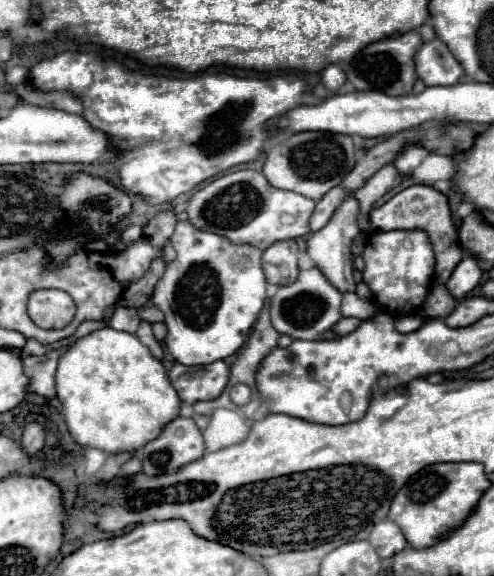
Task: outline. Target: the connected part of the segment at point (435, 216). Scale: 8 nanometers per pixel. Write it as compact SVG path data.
M409 186L401 190L397 196L393 196L387 204L381 208L371 210L371 230L423 230L427 232L433 252L435 252L435 282L445 284L455 270L455 266L463 260L463 250L457 244L457 230L451 222L451 212L447 198L429 188L429 186Z

